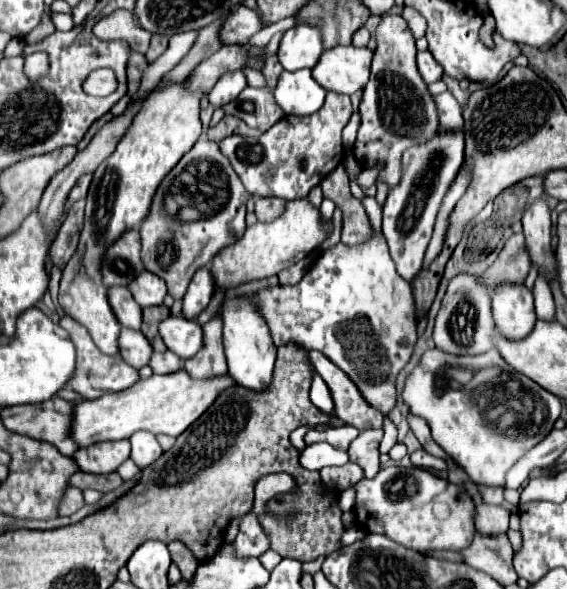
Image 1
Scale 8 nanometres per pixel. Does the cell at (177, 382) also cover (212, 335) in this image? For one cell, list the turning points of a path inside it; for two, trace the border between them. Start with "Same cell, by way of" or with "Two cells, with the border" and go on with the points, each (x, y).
Two cells, with the border (184, 369), (193, 380), (208, 380), (209, 378), (228, 374)

